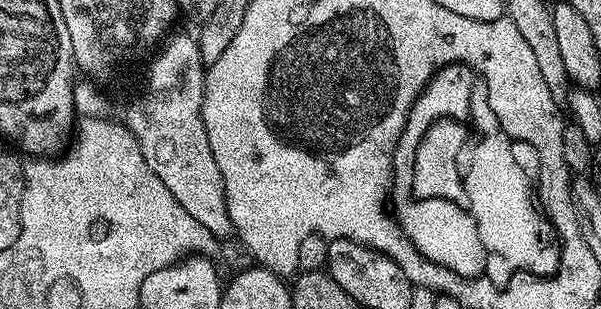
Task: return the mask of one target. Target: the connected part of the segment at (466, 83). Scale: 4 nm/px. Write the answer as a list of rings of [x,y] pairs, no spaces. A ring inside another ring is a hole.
[[[454,62],[443,66],[427,82],[409,116],[405,120],[405,128],[401,132],[401,140],[397,140],[397,148],[393,156],[391,170],[390,205],[393,207],[393,217],[399,227],[413,240],[417,252],[421,256],[429,256],[433,264],[441,264],[444,268],[453,268],[460,276],[478,278],[487,269],[489,257],[485,244],[481,244],[481,236],[477,232],[475,219],[470,216],[463,218],[447,218],[448,203],[441,199],[419,199],[413,190],[414,161],[417,159],[417,150],[425,134],[443,119],[463,120],[471,112],[473,100],[473,84],[477,75],[470,66],[463,62]]]

